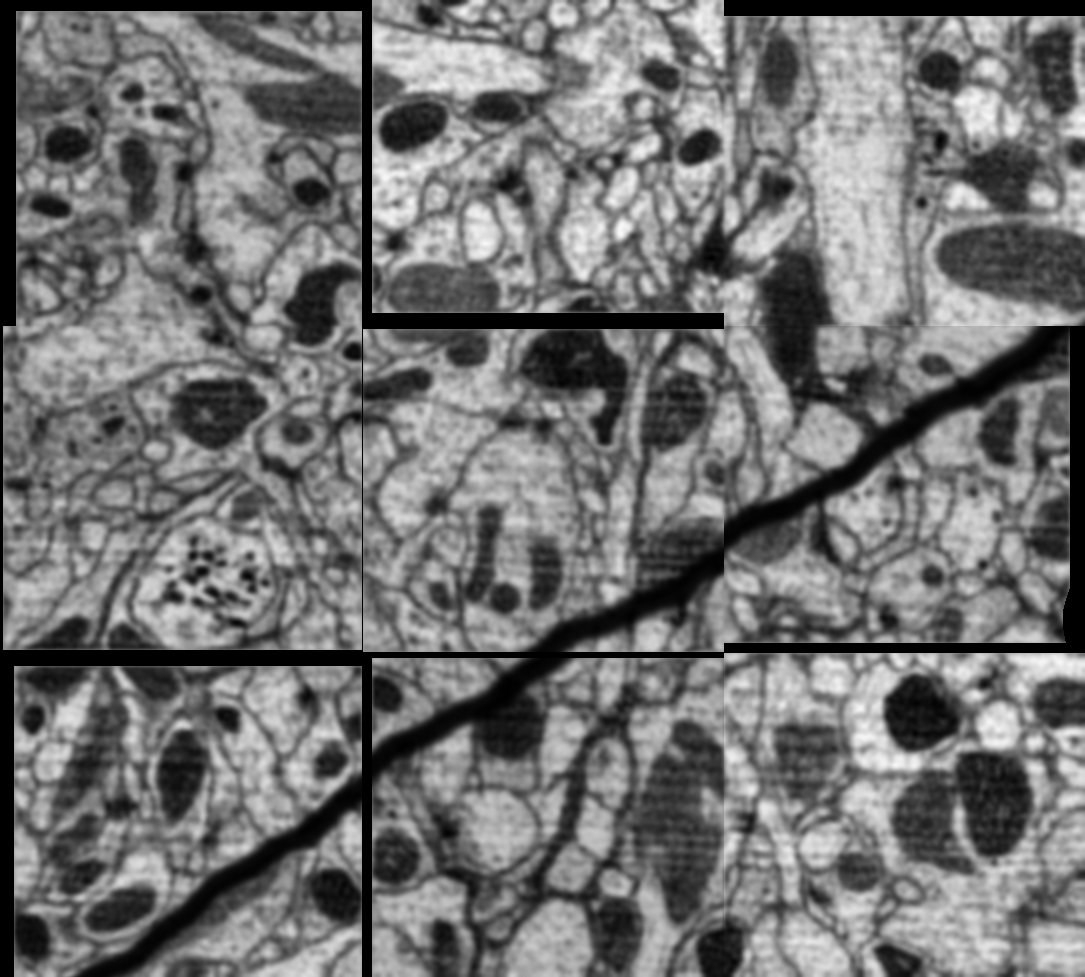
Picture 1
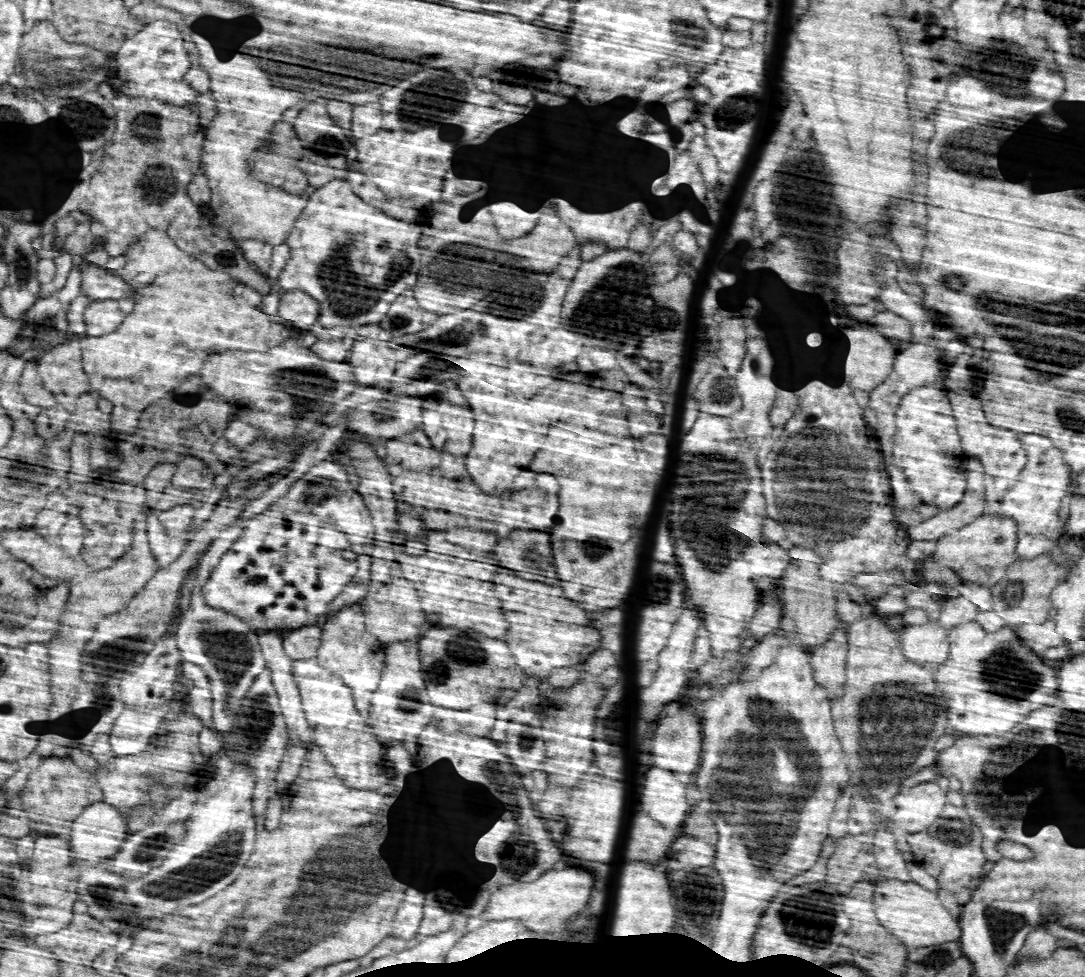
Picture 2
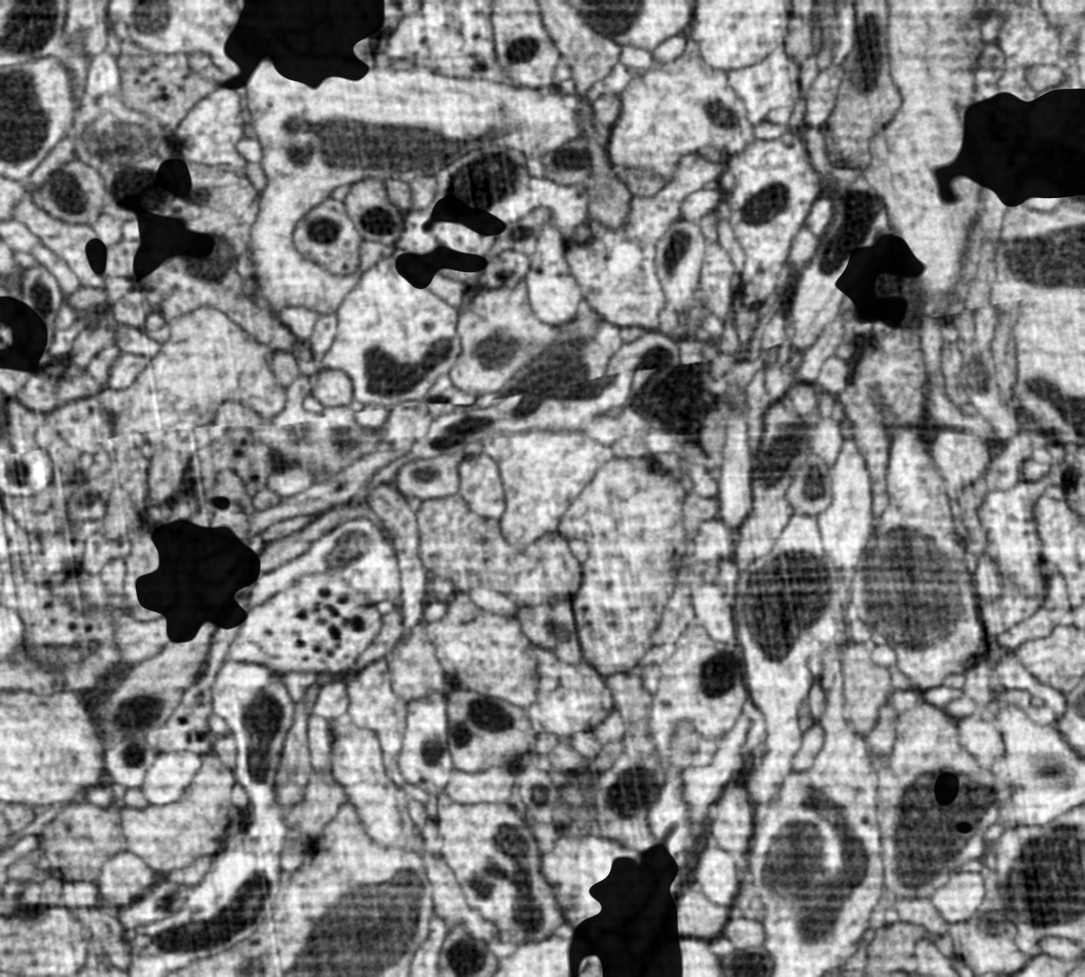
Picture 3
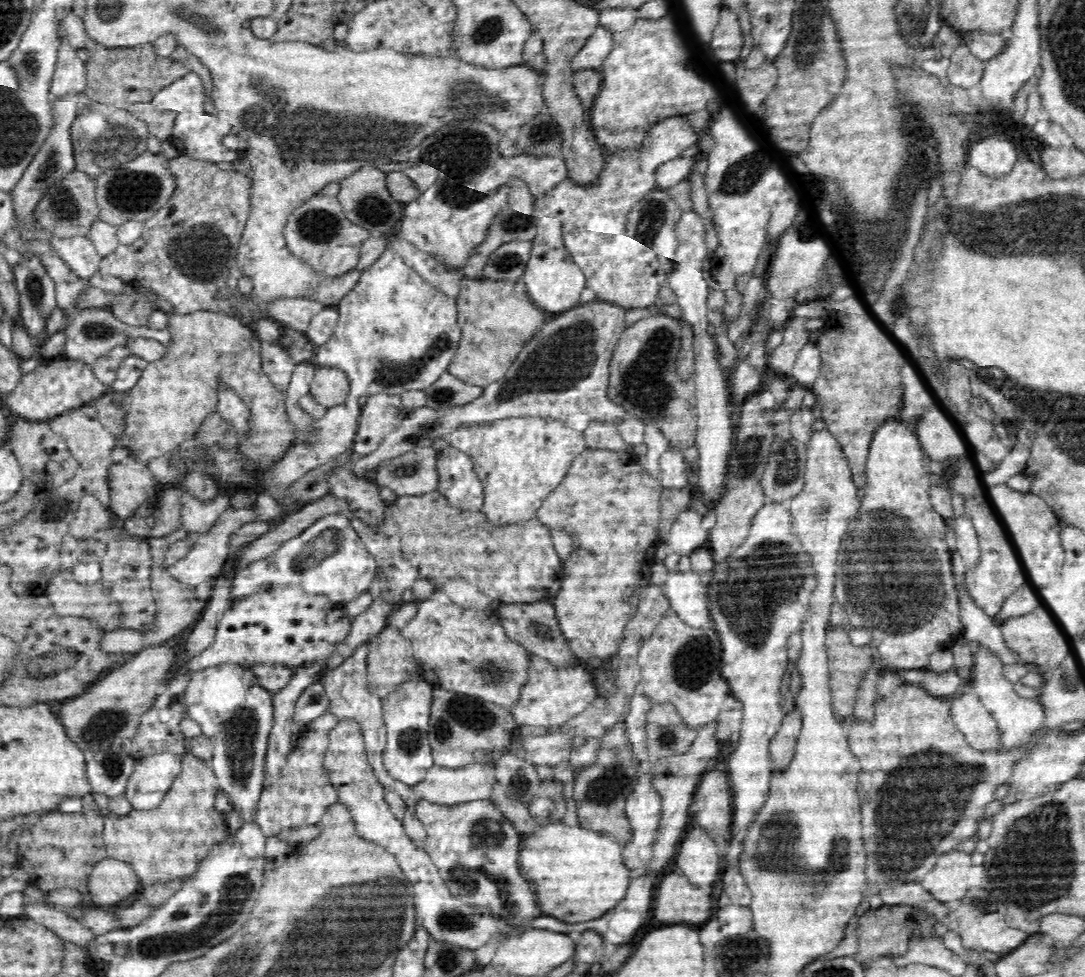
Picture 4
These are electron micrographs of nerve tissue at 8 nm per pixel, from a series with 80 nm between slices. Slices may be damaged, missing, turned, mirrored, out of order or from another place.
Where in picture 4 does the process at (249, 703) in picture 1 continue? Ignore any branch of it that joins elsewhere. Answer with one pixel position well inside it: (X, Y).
(347, 687)

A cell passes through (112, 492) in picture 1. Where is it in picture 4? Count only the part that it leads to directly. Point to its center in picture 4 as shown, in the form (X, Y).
(198, 517)

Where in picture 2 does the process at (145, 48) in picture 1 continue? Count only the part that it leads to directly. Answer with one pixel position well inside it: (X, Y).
(149, 10)

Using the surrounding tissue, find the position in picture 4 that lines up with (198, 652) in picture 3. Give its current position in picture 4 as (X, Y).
(174, 658)

